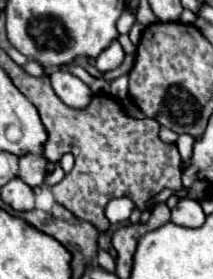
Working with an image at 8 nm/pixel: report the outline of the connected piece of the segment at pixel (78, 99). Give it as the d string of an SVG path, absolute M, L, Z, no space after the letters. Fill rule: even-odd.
M56 69L56 71L50 73L50 79L52 79L54 93L68 107L72 107L72 109L84 109L84 107L88 107L88 103L92 99L92 91L76 75L72 75L68 71Z

